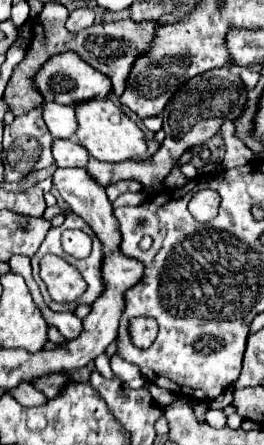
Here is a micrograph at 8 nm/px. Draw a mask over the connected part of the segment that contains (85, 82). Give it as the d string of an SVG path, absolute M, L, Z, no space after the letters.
M66 51L66 53L58 53L58 57L50 57L42 67L40 73L36 73L36 77L32 77L32 85L36 85L40 89L40 95L44 97L44 101L56 101L62 105L74 105L74 103L82 103L88 99L104 99L112 85L110 79L104 77L100 71L92 69L78 53Z

